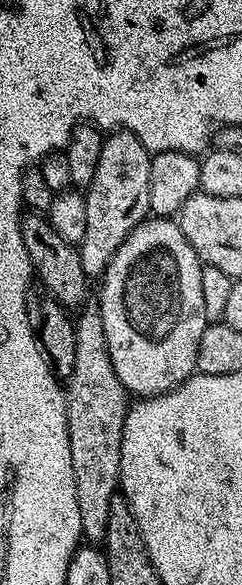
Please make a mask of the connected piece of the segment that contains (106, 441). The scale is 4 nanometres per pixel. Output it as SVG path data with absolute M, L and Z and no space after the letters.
M84 304L78 316L74 318L77 356L73 359L73 375L65 383L69 451L73 455L73 479L77 513L81 515L82 540L101 543L105 539L105 527L109 527L109 503L120 488L121 443L129 394L121 379L117 379L117 371L113 371L113 359L109 359L109 343L105 339L105 323L99 314L98 304Z

